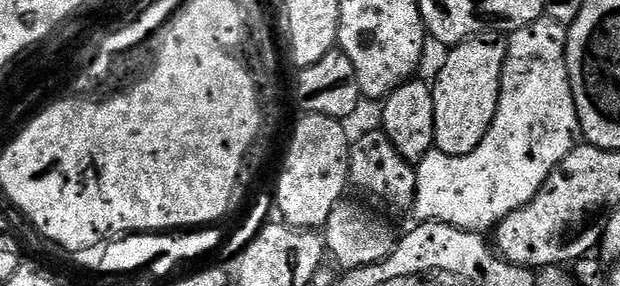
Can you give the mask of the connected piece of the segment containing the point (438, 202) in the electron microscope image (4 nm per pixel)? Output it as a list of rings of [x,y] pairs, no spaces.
[[[545,17],[511,32],[506,46],[508,52],[500,78],[500,100],[486,137],[482,137],[480,144],[468,155],[447,155],[431,150],[415,164],[416,199],[411,210],[416,211],[420,223],[445,223],[463,231],[491,232],[510,213],[525,207],[538,189],[542,189],[552,170],[578,146],[582,132],[568,80],[568,28]]]

